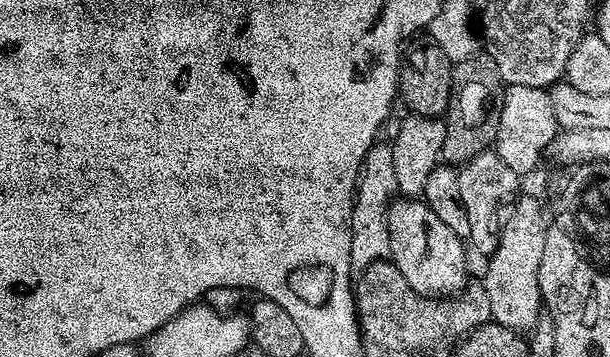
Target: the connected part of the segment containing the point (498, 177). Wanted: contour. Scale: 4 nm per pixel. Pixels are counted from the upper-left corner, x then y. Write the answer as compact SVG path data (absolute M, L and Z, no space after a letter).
M492 148L459 167L458 188L462 191L462 204L466 208L466 216L470 219L470 236L467 241L471 249L473 246L478 253L484 254L483 256L491 256L496 250L502 215L506 208L513 205L514 196L521 193L520 182L521 175L516 174L514 168L509 168L506 160L502 160L502 156L498 156Z

